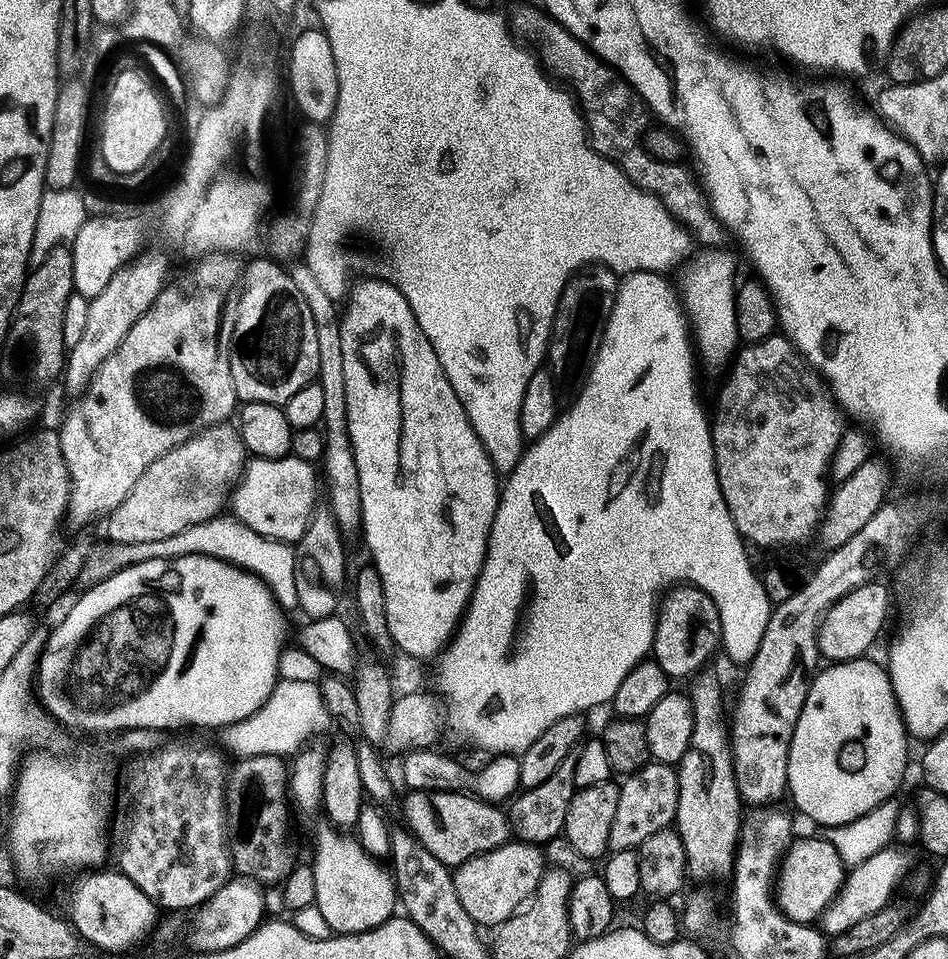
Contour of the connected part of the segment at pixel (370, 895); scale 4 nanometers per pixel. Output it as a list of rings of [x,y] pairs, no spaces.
[[[327,822],[321,824],[316,832],[316,857],[311,857],[310,863],[314,870],[315,906],[322,912],[322,918],[326,920],[331,931],[336,934],[368,931],[392,918],[398,908],[393,873],[376,857],[366,854],[355,835],[345,834]]]

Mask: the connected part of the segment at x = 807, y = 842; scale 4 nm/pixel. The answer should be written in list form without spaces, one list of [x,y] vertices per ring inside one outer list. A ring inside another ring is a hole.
[[[808,836],[805,840],[793,839],[778,869],[780,911],[799,924],[819,921],[826,906],[830,906],[832,899],[840,893],[846,875],[846,866],[842,858],[838,858],[838,850],[834,850],[828,840],[816,836]]]

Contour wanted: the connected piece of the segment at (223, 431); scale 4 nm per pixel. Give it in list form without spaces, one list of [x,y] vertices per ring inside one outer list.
[[[228,422],[216,424],[150,462],[142,470],[142,478],[134,482],[134,490],[103,521],[108,535],[105,537],[114,544],[158,542],[158,538],[170,538],[170,534],[178,534],[186,526],[221,515],[244,474],[246,463],[240,433],[230,425]]]

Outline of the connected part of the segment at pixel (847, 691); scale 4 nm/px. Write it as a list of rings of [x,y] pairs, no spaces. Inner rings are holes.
[[[868,659],[832,662],[815,673],[790,742],[790,800],[792,796],[797,810],[824,828],[854,822],[854,818],[862,818],[862,814],[874,810],[874,806],[883,800],[893,799],[897,795],[896,787],[903,782],[904,771],[908,768],[910,736],[896,704],[892,679],[888,677],[887,667],[883,663],[875,664]]]

